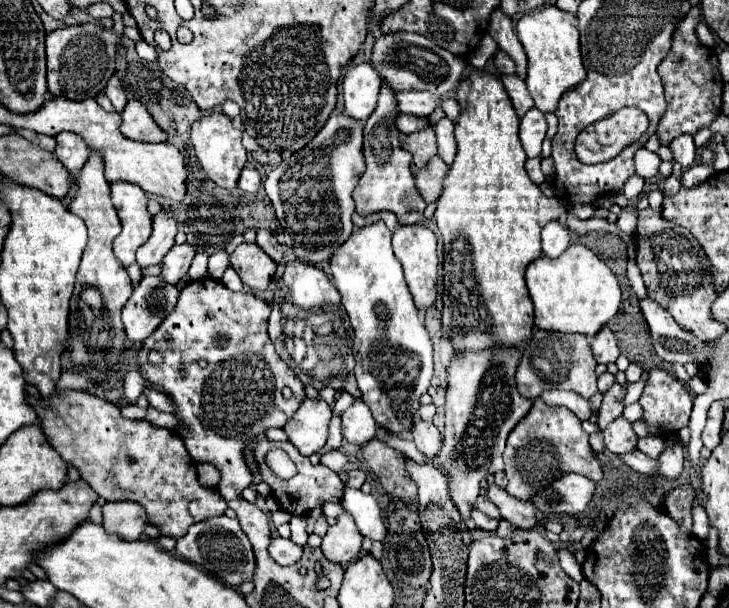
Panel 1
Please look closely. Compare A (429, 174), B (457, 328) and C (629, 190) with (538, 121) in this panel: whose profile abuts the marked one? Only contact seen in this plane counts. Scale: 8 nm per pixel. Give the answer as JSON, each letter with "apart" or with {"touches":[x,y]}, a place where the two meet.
{"A":"apart","B":{"touches":[520,140]},"C":"apart"}

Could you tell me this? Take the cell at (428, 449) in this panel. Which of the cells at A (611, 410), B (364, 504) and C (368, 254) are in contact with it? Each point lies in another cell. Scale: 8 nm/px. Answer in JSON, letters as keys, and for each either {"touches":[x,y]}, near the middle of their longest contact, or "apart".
{"A":"apart","B":"apart","C":{"touches":[412,423]}}

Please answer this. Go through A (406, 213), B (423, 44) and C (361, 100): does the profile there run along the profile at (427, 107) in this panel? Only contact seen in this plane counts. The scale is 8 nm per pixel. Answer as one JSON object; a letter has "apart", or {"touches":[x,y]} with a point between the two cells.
{"A":{"touches":[397,103]},"B":{"touches":[420,90]},"C":"apart"}

